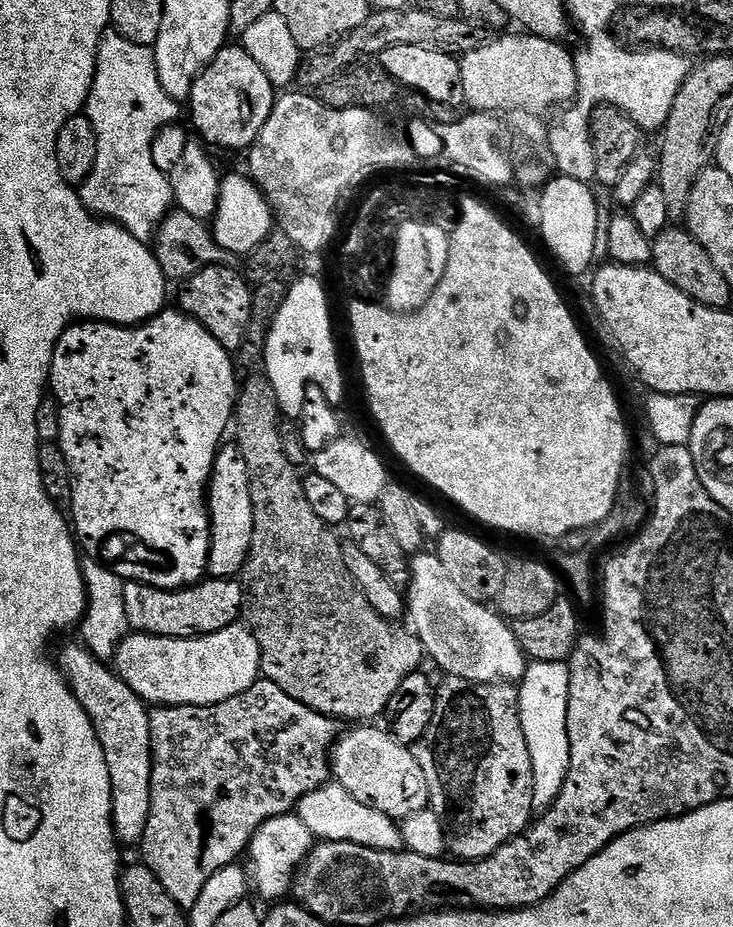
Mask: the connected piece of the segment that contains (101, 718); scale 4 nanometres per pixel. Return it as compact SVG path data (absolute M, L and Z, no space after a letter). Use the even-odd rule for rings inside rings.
M83 643L68 644L58 655L58 667L65 680L72 688L72 693L82 702L94 730L98 734L98 742L102 742L102 754L106 754L106 770L110 770L110 786L112 787L112 825L116 831L117 841L125 845L135 845L143 837L146 822L150 814L150 786L152 785L152 739L150 738L150 708L141 700L122 678L105 661L99 660Z

